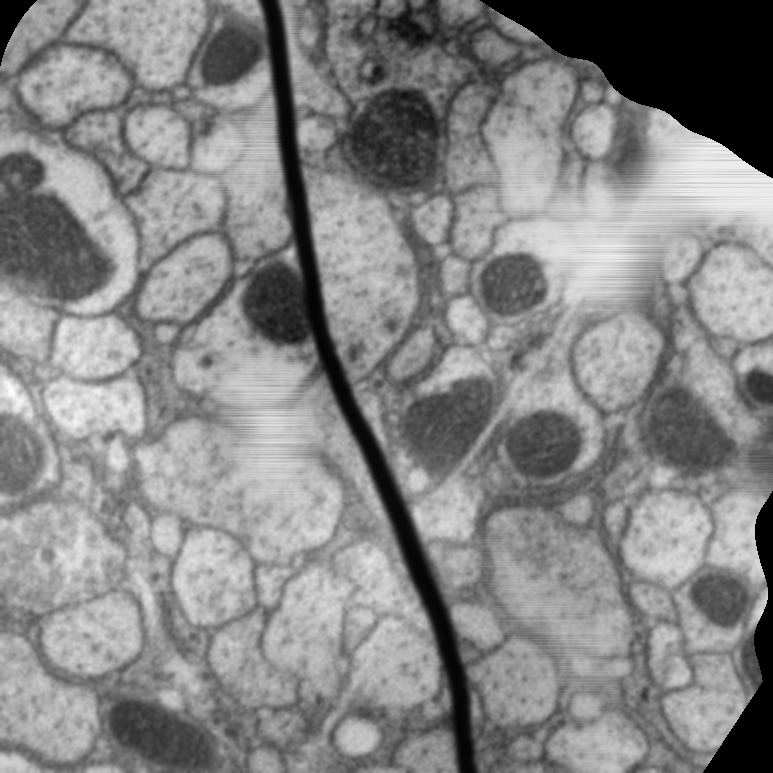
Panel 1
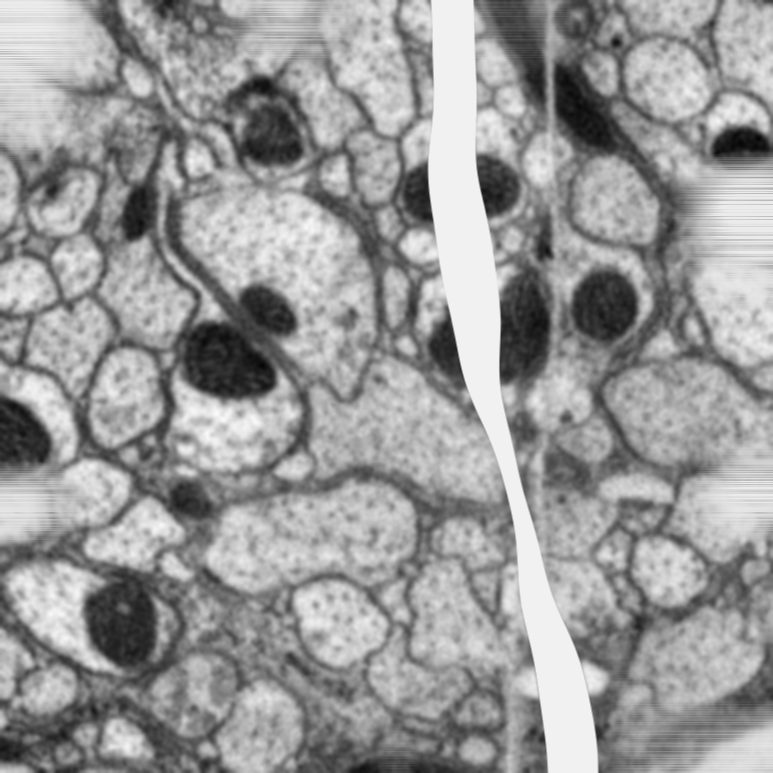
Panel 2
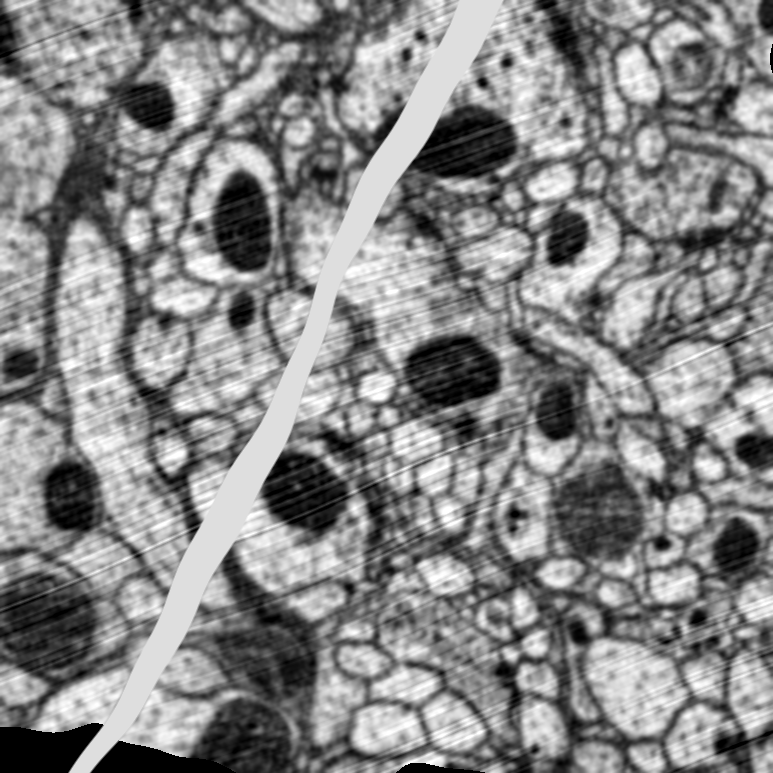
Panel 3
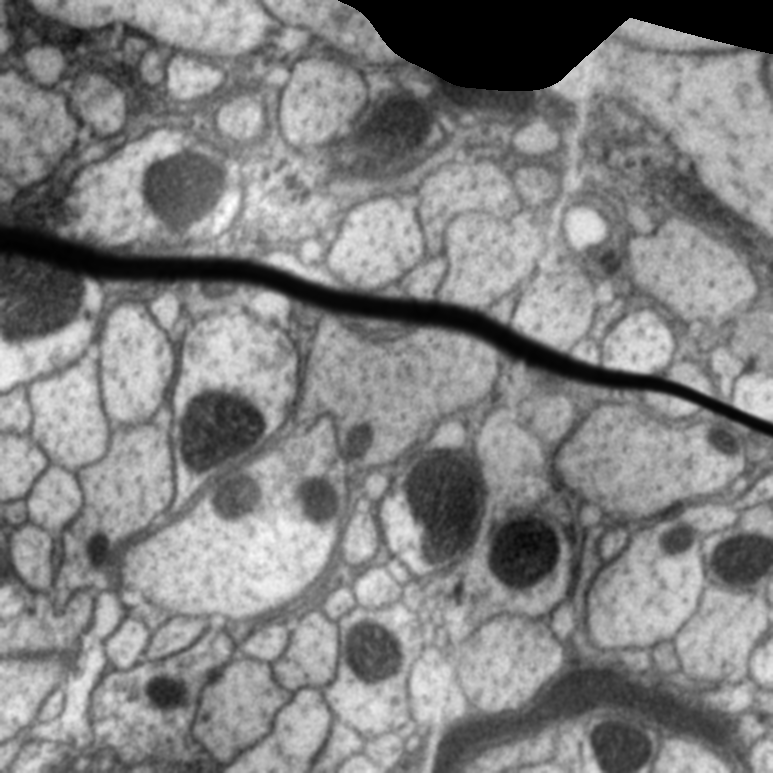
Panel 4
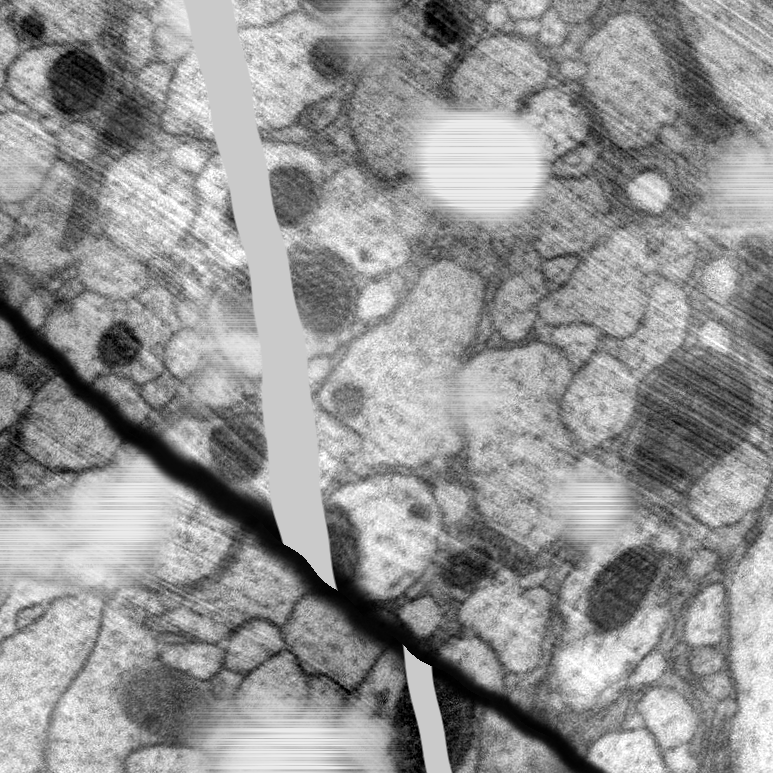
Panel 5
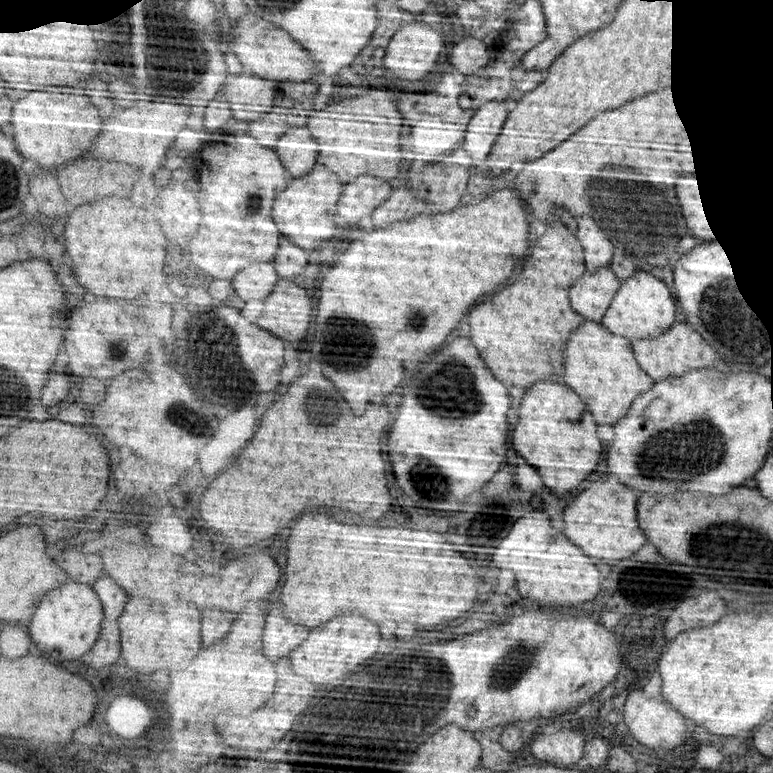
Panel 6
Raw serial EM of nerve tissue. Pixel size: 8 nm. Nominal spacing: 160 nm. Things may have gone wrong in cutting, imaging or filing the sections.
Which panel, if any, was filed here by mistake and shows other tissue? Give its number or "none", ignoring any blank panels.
3

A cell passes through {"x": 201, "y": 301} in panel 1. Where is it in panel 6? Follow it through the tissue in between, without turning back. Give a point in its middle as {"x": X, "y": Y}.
{"x": 555, "y": 430}

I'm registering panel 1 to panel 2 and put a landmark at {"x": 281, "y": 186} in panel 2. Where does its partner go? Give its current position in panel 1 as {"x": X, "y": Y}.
{"x": 372, "y": 192}

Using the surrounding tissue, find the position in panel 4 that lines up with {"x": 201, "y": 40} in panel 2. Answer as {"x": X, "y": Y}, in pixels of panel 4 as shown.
{"x": 111, "y": 751}

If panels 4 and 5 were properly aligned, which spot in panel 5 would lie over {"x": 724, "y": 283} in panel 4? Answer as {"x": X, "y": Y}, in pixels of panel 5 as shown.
{"x": 627, "y": 50}

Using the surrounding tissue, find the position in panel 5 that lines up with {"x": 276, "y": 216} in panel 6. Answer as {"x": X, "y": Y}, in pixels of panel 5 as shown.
{"x": 122, "y": 386}

